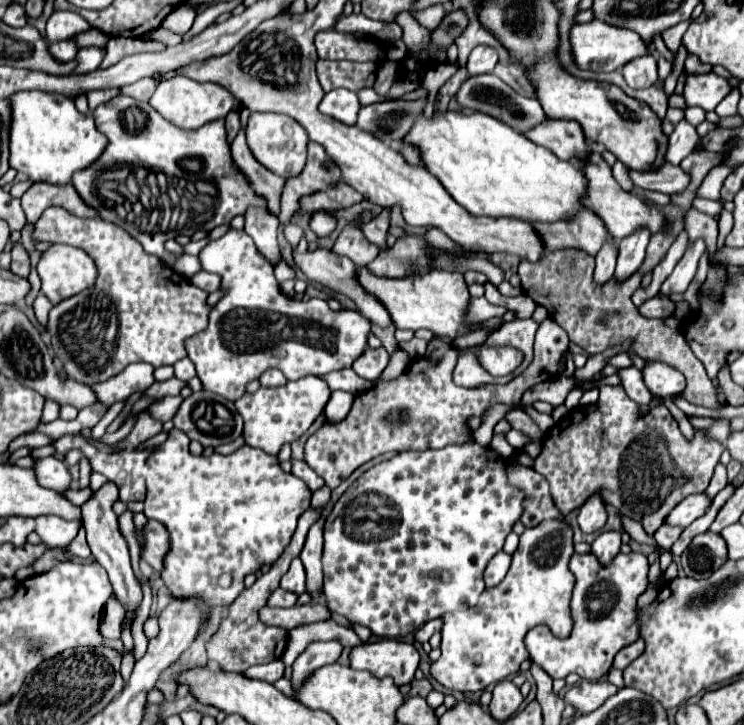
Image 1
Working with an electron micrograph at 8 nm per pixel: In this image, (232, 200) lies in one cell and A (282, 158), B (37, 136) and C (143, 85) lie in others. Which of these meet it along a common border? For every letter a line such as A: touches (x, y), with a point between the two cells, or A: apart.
A: apart
B: touches (101, 152)
C: touches (133, 97)

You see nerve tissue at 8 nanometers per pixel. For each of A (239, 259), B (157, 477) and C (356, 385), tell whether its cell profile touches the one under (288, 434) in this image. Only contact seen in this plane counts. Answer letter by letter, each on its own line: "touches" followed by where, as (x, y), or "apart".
A: touches (303, 377)
B: touches (261, 449)
C: touches (326, 382)

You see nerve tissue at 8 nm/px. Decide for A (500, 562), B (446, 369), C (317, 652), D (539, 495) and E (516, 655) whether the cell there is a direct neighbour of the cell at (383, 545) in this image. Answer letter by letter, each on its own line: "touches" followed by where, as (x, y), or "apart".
A: touches (486, 565)
B: touches (432, 448)
C: apart
D: touches (517, 487)
E: touches (465, 608)

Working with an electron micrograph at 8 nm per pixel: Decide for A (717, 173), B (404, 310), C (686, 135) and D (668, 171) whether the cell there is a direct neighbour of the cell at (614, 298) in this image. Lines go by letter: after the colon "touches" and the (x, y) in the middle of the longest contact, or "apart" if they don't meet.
A: touches (705, 176)
B: apart
C: touches (686, 157)
D: touches (688, 183)

